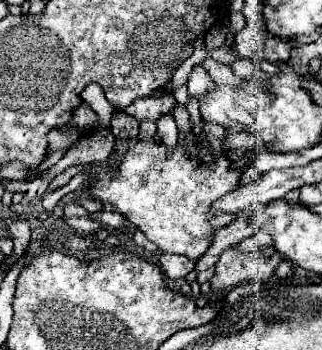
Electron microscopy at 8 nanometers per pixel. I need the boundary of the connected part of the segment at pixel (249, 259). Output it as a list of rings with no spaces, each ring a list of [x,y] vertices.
[[[266,247],[264,251],[238,253],[236,249],[222,251],[222,257],[216,263],[216,273],[210,281],[212,291],[226,291],[228,287],[236,287],[244,281],[250,283],[266,283],[282,257],[274,247]]]

